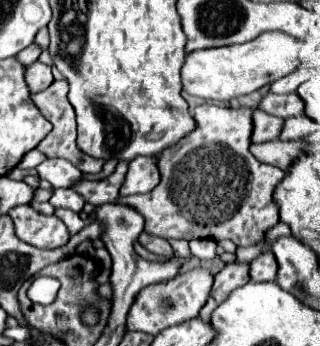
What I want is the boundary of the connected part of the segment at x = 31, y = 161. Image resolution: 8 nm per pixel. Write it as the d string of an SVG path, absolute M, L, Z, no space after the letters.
M32 150L32 152L28 152L28 154L22 158L22 162L18 164L18 168L20 168L20 170L32 170L32 168L36 168L38 164L42 164L44 160L46 160L44 154L40 154L38 150Z

